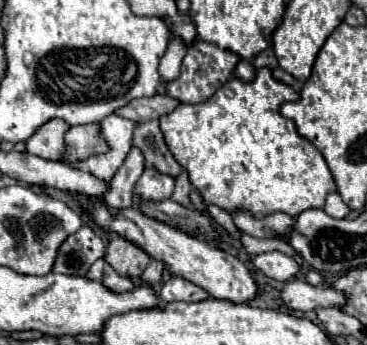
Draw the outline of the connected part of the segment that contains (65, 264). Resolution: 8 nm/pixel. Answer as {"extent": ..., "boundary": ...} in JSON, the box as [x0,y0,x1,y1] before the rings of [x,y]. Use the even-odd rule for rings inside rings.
{"extent":[52,227,106,277],"boundary":[[[82,227],[60,245],[52,271],[84,277],[90,265],[96,259],[102,259],[104,253],[106,249],[102,239],[90,227]]]}

